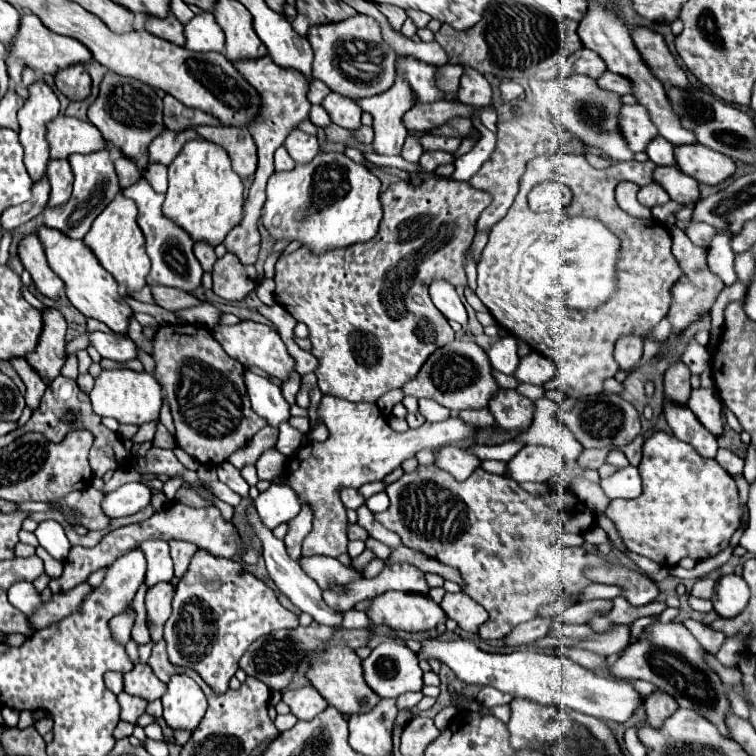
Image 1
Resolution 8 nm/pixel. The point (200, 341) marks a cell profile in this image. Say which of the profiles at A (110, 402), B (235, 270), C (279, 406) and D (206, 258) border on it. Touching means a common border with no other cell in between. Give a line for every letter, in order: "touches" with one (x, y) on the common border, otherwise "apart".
A: touches (160, 385)
B: apart
C: touches (250, 401)
D: apart

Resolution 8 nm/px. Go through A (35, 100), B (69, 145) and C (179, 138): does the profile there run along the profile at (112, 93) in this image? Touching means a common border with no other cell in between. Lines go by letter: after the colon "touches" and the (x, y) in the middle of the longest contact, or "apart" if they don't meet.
A: apart
B: touches (98, 130)
C: touches (150, 143)

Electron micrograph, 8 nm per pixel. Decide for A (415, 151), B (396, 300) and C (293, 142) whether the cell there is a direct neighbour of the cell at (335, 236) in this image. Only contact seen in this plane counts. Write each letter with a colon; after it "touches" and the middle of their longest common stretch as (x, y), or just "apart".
A: apart
B: touches (355, 244)
C: touches (311, 160)

